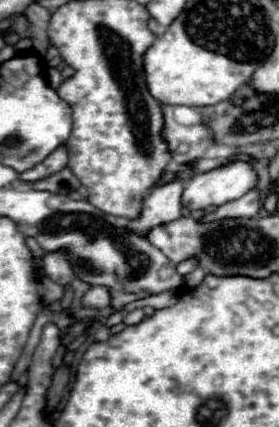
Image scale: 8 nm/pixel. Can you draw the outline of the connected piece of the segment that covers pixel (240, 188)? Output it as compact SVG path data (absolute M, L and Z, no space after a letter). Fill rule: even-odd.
M229 161L217 169L195 173L183 191L183 205L191 211L207 209L209 205L223 205L239 199L259 181L255 161Z

